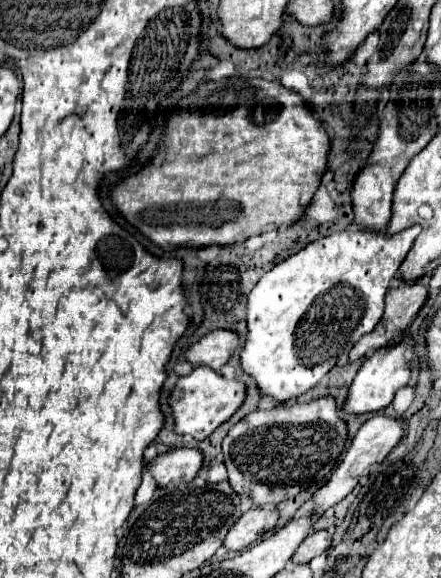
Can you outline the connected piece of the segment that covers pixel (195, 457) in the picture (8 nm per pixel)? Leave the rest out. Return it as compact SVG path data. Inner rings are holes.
M171 449L157 455L147 471L155 479L157 487L167 487L169 483L189 483L203 465L203 455L197 449Z

